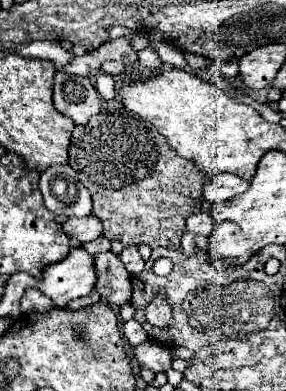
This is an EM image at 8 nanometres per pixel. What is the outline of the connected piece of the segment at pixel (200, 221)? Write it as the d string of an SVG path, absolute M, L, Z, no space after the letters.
M198 212L186 220L186 228L196 236L210 236L214 228L214 220L210 212Z

